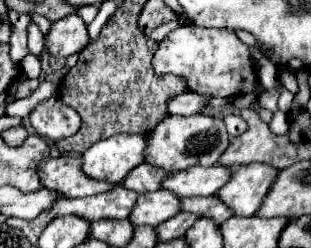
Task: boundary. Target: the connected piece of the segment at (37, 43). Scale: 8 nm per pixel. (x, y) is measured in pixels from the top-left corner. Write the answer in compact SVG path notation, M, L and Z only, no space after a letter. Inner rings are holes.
M34 22L28 27L28 49L31 54L39 59L46 52L43 34Z

